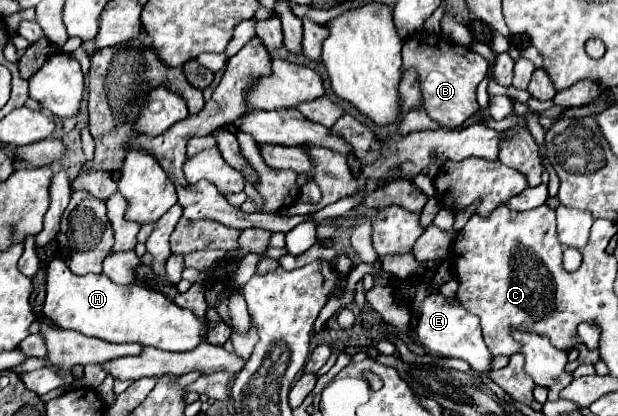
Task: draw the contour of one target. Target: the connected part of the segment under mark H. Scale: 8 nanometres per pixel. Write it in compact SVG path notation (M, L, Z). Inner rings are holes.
M53 259L49 263L45 291L47 291L47 297L45 297L43 313L51 321L55 321L61 329L73 329L73 331L79 331L87 337L99 337L99 339L109 341L109 343L140 343L145 347L151 345L151 347L165 349L165 351L191 351L193 347L197 347L199 343L203 343L207 339L209 321L197 317L189 309L175 305L163 293L159 293L155 289L147 289L139 283L117 285L105 273L101 273L101 275L81 275L79 277L79 275L71 273L71 269L67 267L67 263L63 259Z

